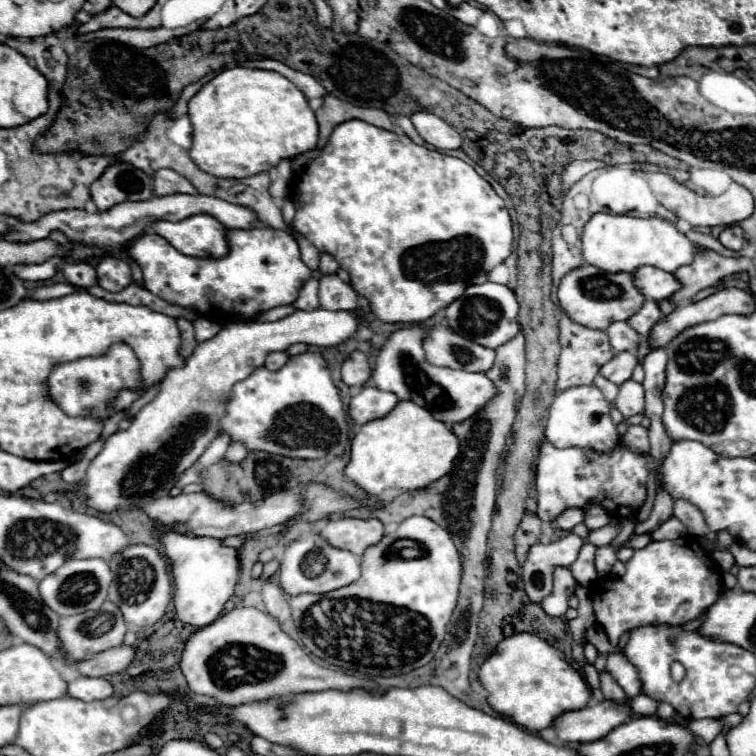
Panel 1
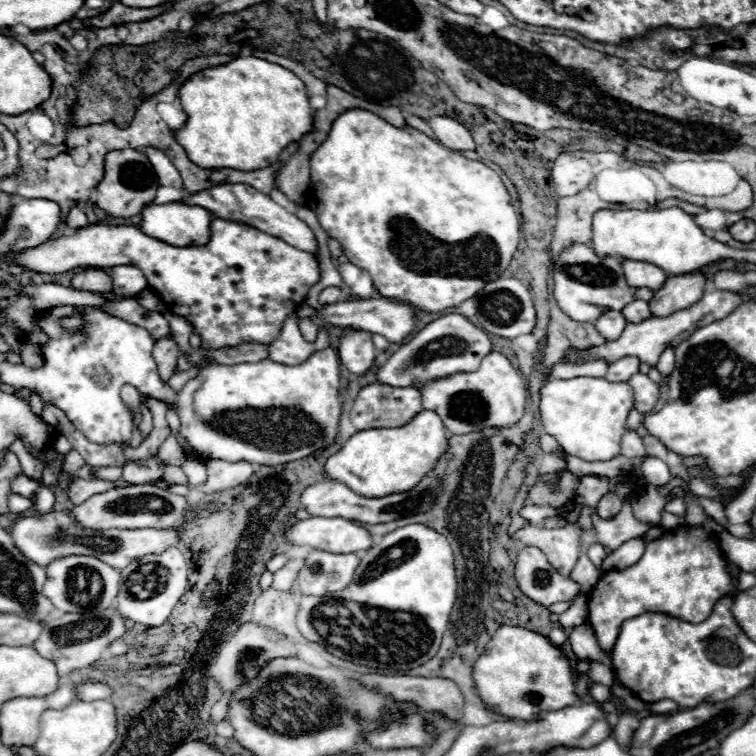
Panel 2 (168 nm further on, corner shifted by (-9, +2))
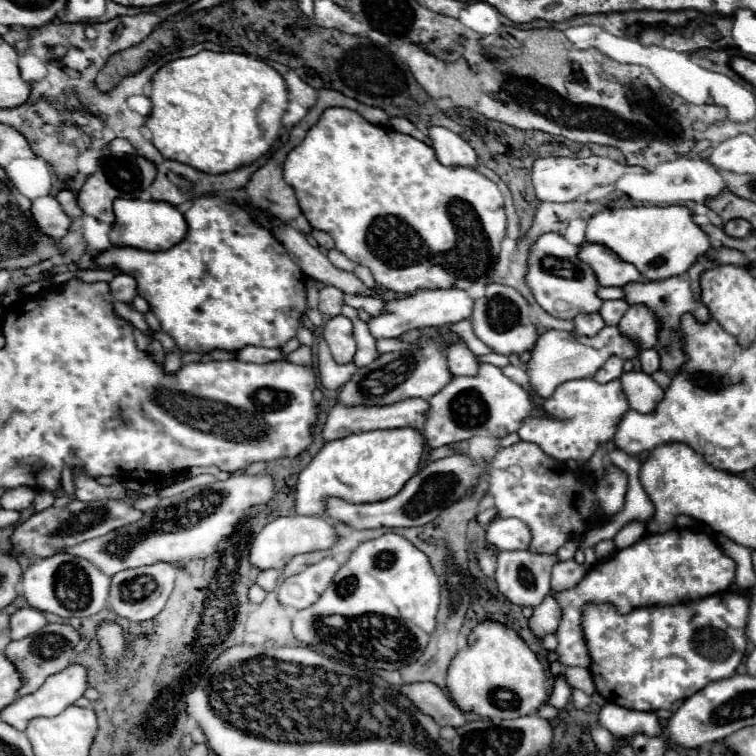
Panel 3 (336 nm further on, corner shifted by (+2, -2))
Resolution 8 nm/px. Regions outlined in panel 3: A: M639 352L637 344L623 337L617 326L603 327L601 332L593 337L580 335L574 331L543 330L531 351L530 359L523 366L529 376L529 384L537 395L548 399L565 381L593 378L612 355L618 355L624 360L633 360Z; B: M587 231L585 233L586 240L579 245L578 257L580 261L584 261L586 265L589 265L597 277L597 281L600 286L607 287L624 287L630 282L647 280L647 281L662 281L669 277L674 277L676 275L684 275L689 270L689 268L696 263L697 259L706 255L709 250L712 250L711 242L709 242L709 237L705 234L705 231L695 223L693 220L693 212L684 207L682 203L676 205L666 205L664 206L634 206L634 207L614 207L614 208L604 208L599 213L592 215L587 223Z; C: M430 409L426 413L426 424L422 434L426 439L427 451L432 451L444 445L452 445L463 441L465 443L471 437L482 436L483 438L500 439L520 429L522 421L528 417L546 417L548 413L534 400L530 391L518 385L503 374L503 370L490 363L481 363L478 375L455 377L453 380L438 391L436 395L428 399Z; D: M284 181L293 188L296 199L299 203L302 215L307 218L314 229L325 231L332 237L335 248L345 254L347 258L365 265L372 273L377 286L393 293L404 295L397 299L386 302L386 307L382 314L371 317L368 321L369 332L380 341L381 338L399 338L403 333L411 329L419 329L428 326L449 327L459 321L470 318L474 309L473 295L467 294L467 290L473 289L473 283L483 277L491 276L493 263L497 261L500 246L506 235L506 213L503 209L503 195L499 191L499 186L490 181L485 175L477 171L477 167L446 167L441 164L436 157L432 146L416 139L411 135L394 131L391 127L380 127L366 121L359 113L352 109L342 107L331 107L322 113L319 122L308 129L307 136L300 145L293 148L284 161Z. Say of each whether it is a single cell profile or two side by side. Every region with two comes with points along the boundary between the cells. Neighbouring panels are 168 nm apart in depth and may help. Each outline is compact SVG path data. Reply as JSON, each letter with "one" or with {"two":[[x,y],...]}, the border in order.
{"A":"one","B":{"two":[[585,240],[590,243],[608,246],[623,260],[630,263],[641,278]]},"C":"one","D":{"two":[[466,290],[455,286],[449,288],[419,288],[411,294],[404,296]]}}

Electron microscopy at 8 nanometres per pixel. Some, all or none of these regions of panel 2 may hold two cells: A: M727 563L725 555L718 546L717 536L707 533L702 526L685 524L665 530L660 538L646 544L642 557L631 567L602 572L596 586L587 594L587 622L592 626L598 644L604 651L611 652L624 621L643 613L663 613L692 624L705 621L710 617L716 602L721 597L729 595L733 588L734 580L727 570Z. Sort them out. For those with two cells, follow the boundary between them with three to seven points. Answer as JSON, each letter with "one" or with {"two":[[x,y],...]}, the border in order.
{"A":"one"}

